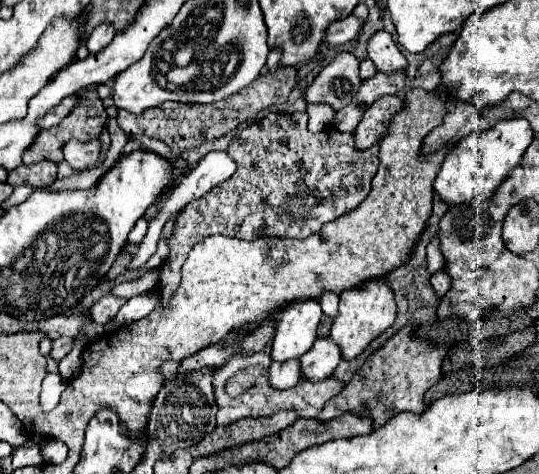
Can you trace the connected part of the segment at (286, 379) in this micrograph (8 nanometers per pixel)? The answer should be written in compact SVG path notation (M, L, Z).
M298 360L294 362L272 362L268 368L268 382L276 390L292 388L300 382L298 378Z

